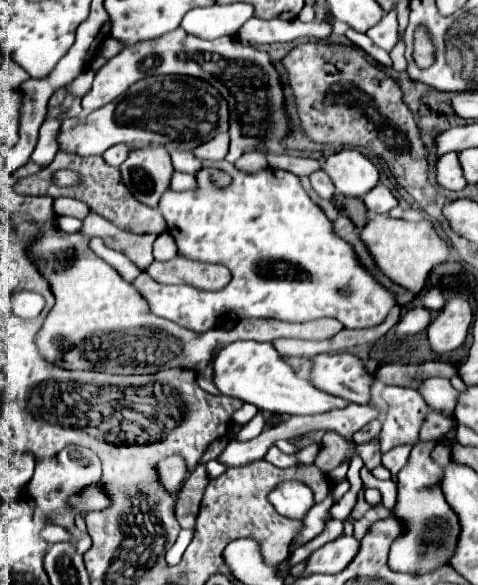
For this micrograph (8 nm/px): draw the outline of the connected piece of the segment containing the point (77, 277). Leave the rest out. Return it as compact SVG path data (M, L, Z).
M54 231L48 237L42 235L32 245L32 255L38 265L38 269L48 277L48 283L52 287L52 293L56 295L56 305L46 317L46 323L42 331L38 333L38 349L42 351L44 359L64 369L90 370L92 363L82 357L84 341L94 335L104 335L112 331L122 329L136 329L136 327L152 327L162 329L176 339L180 339L182 345L182 357L180 363L188 369L196 369L196 375L200 379L200 385L208 393L220 393L214 387L214 373L212 373L212 359L214 353L220 351L220 347L226 347L232 341L238 339L254 339L254 341L274 341L280 337L304 337L306 327L304 323L282 323L276 319L254 319L252 331L206 331L206 333L194 333L190 329L184 329L168 319L156 317L148 301L140 295L140 291L124 281L116 269L112 269L106 261L102 261L92 249L90 239L80 235L68 235L64 231Z

